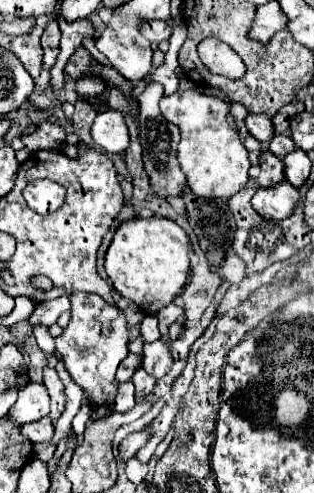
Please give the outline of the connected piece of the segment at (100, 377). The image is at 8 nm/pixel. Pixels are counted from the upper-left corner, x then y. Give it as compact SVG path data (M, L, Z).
M94 293L70 295L72 319L64 333L56 337L56 351L62 357L70 377L82 387L92 411L104 405L112 405L118 393L116 369L128 355L128 327L126 317L114 305L102 301Z

